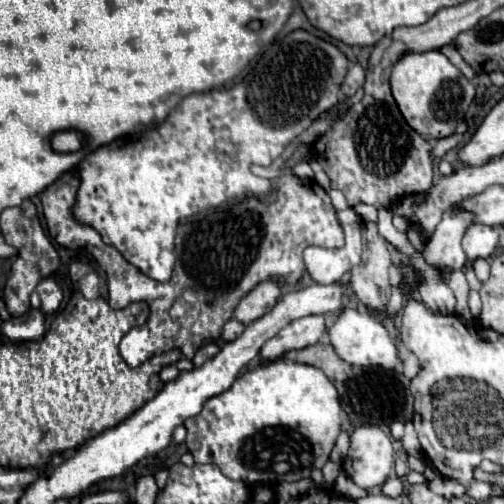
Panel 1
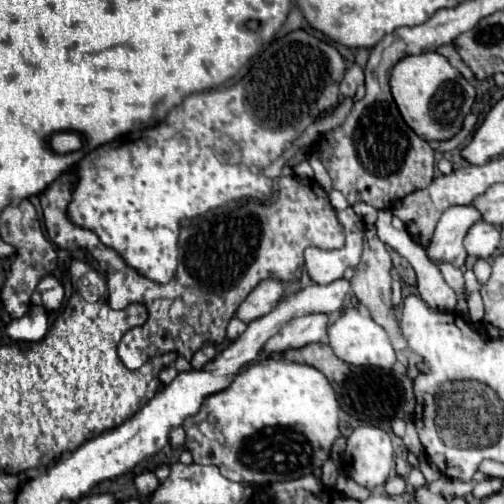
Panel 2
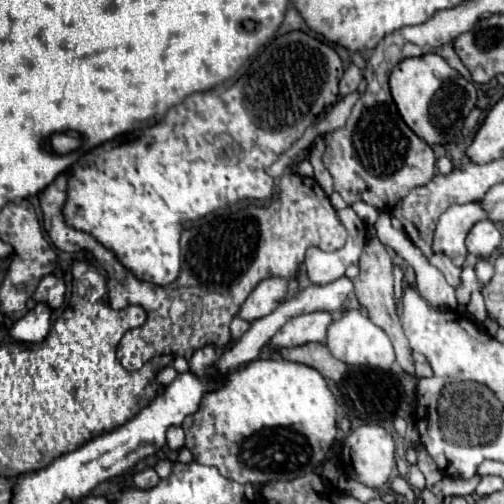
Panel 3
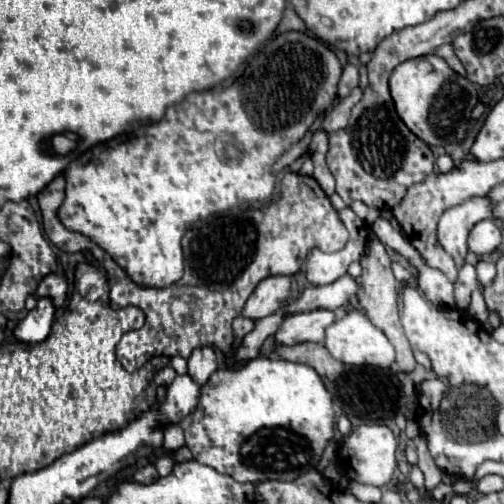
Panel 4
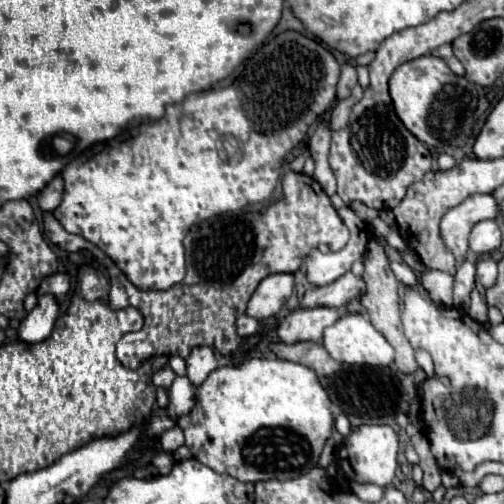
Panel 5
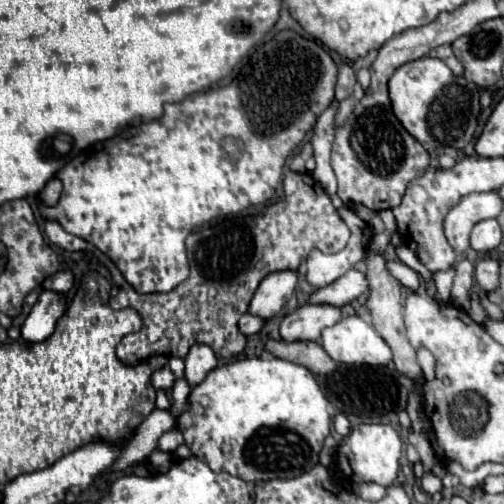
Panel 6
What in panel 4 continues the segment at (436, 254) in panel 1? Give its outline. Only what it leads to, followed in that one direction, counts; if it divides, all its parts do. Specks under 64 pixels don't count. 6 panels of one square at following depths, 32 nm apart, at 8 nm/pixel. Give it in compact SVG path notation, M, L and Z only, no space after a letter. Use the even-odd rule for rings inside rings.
M472 198L464 204L448 208L440 222L438 222L438 244L454 258L456 266L464 264L466 258L466 238L472 230L472 226L484 218L492 218L490 200L484 198Z

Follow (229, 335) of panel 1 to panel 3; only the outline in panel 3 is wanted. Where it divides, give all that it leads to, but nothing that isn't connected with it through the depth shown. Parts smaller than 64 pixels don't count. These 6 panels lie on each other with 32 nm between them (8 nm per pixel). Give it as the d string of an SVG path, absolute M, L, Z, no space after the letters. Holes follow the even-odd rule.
M236 316L236 318L230 322L230 336L232 336L232 340L238 340L248 328L250 328L250 322L246 322L246 320L242 320L242 318Z

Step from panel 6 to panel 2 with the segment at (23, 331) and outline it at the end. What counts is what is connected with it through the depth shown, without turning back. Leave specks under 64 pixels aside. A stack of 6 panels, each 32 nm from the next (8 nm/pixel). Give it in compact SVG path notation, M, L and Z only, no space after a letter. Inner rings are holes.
M34 306L34 308L30 308L30 312L26 316L8 322L4 332L12 340L24 340L24 342L42 340L48 332L48 316L46 316L44 308Z

